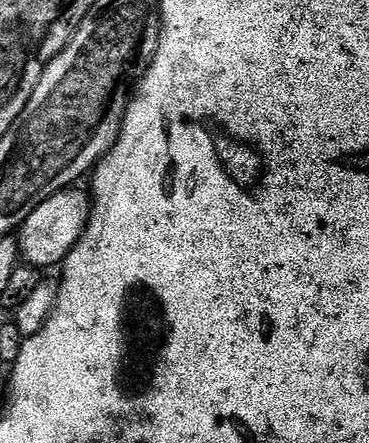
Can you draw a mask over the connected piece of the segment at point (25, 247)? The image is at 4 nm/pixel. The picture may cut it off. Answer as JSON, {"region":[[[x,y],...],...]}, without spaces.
{"region":[[[66,189],[47,197],[39,209],[27,217],[27,221],[19,228],[19,246],[21,259],[28,266],[48,269],[56,265],[64,264],[65,258],[75,249],[75,245],[81,240],[81,235],[89,224],[91,214],[91,195],[88,190]]]}

